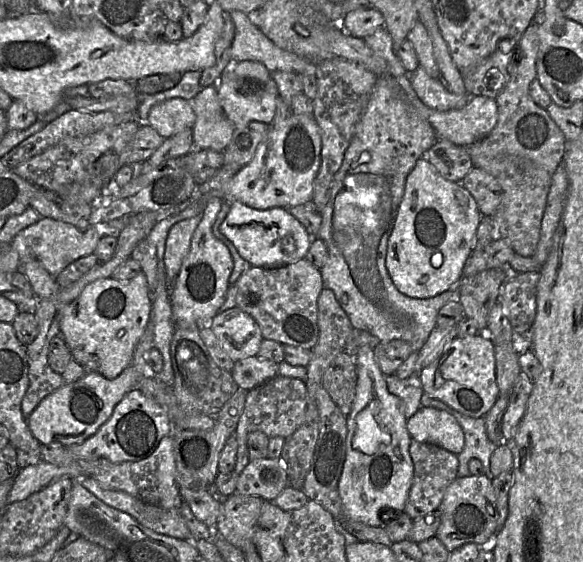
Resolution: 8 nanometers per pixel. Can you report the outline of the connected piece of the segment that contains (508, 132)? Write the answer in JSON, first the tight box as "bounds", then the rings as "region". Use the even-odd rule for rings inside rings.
{"bounds":[464,24,566,257],"region":[[[538,24],[529,25],[517,42],[516,57],[510,66],[510,79],[497,96],[498,122],[493,130],[482,140],[464,146],[474,167],[491,174],[500,184],[503,197],[497,212],[492,216],[497,234],[522,257],[532,257],[540,238],[542,217],[547,203],[552,177],[563,160],[566,139],[563,132],[550,117],[547,110],[538,106],[530,96],[529,88],[537,77],[537,54],[539,50]]]}

